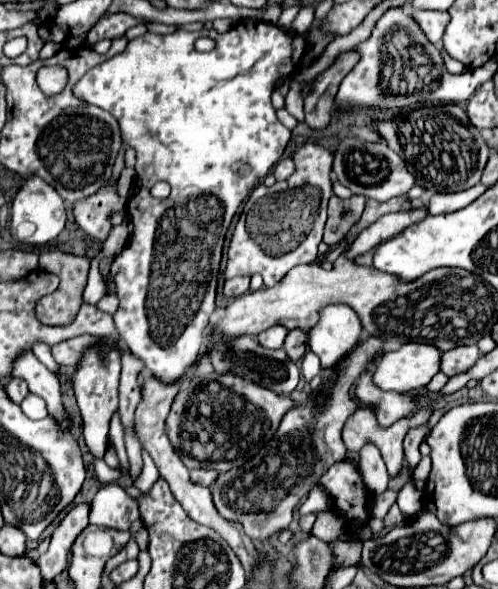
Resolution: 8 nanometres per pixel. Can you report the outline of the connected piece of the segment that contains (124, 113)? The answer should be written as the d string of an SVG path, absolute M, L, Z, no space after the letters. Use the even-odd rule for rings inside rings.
M251 19L247 23L235 23L231 27L231 31L227 33L217 33L215 29L207 31L207 29L201 29L201 31L175 31L171 35L151 35L151 33L145 33L133 41L129 41L127 49L115 57L111 57L109 61L103 61L101 65L95 65L93 69L89 69L79 81L77 85L73 87L73 95L89 105L97 105L105 111L109 111L121 127L127 127L125 129L125 145L135 149L137 153L137 165L135 165L135 171L137 171L137 179L135 179L135 189L129 197L129 203L127 203L127 213L131 217L131 223L133 223L133 233L127 241L127 249L123 249L115 259L113 259L113 265L111 265L111 281L115 283L115 293L121 301L119 309L115 311L113 319L115 319L115 327L119 331L119 337L121 341L127 345L127 349L131 353L135 353L139 359L143 359L145 363L145 369L149 373L155 373L155 377L159 377L161 381L177 381L189 365L193 365L197 361L197 353L203 345L203 333L207 331L209 327L209 319L211 319L211 313L215 311L215 295L217 295L217 279L219 279L219 269L221 269L221 257L223 257L223 245L225 245L225 235L227 235L227 229L233 221L233 215L237 213L239 205L243 203L243 199L251 193L251 189L273 169L273 165L281 159L289 139L291 139L291 131L279 123L277 119L277 109L273 107L271 103L271 93L275 91L277 87L277 81L279 79L287 79L291 77L299 65L301 65L301 59L307 51L307 45L309 45L309 37L307 35L295 35L295 33L289 33L277 25L271 25L271 23L265 23L261 19ZM203 35L209 35L211 39L217 41L217 47L209 53L199 53L195 49L195 39L197 37L203 37ZM157 181L167 181L171 185L171 195L167 199L155 199L151 197L149 189L157 183Z

